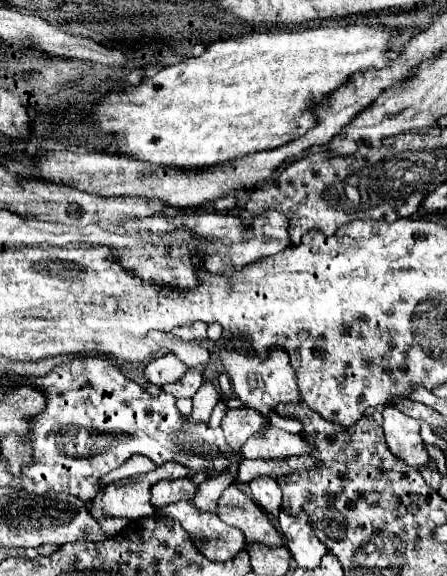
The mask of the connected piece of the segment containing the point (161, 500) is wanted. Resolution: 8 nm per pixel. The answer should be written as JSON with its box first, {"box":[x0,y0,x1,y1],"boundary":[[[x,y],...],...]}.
{"box":[151,478,195,508],"boundary":[[[185,478],[185,480],[161,480],[161,484],[153,486],[153,492],[151,492],[151,504],[161,508],[165,504],[171,504],[171,502],[177,502],[177,500],[193,500],[195,496],[195,482],[191,478]]]}

